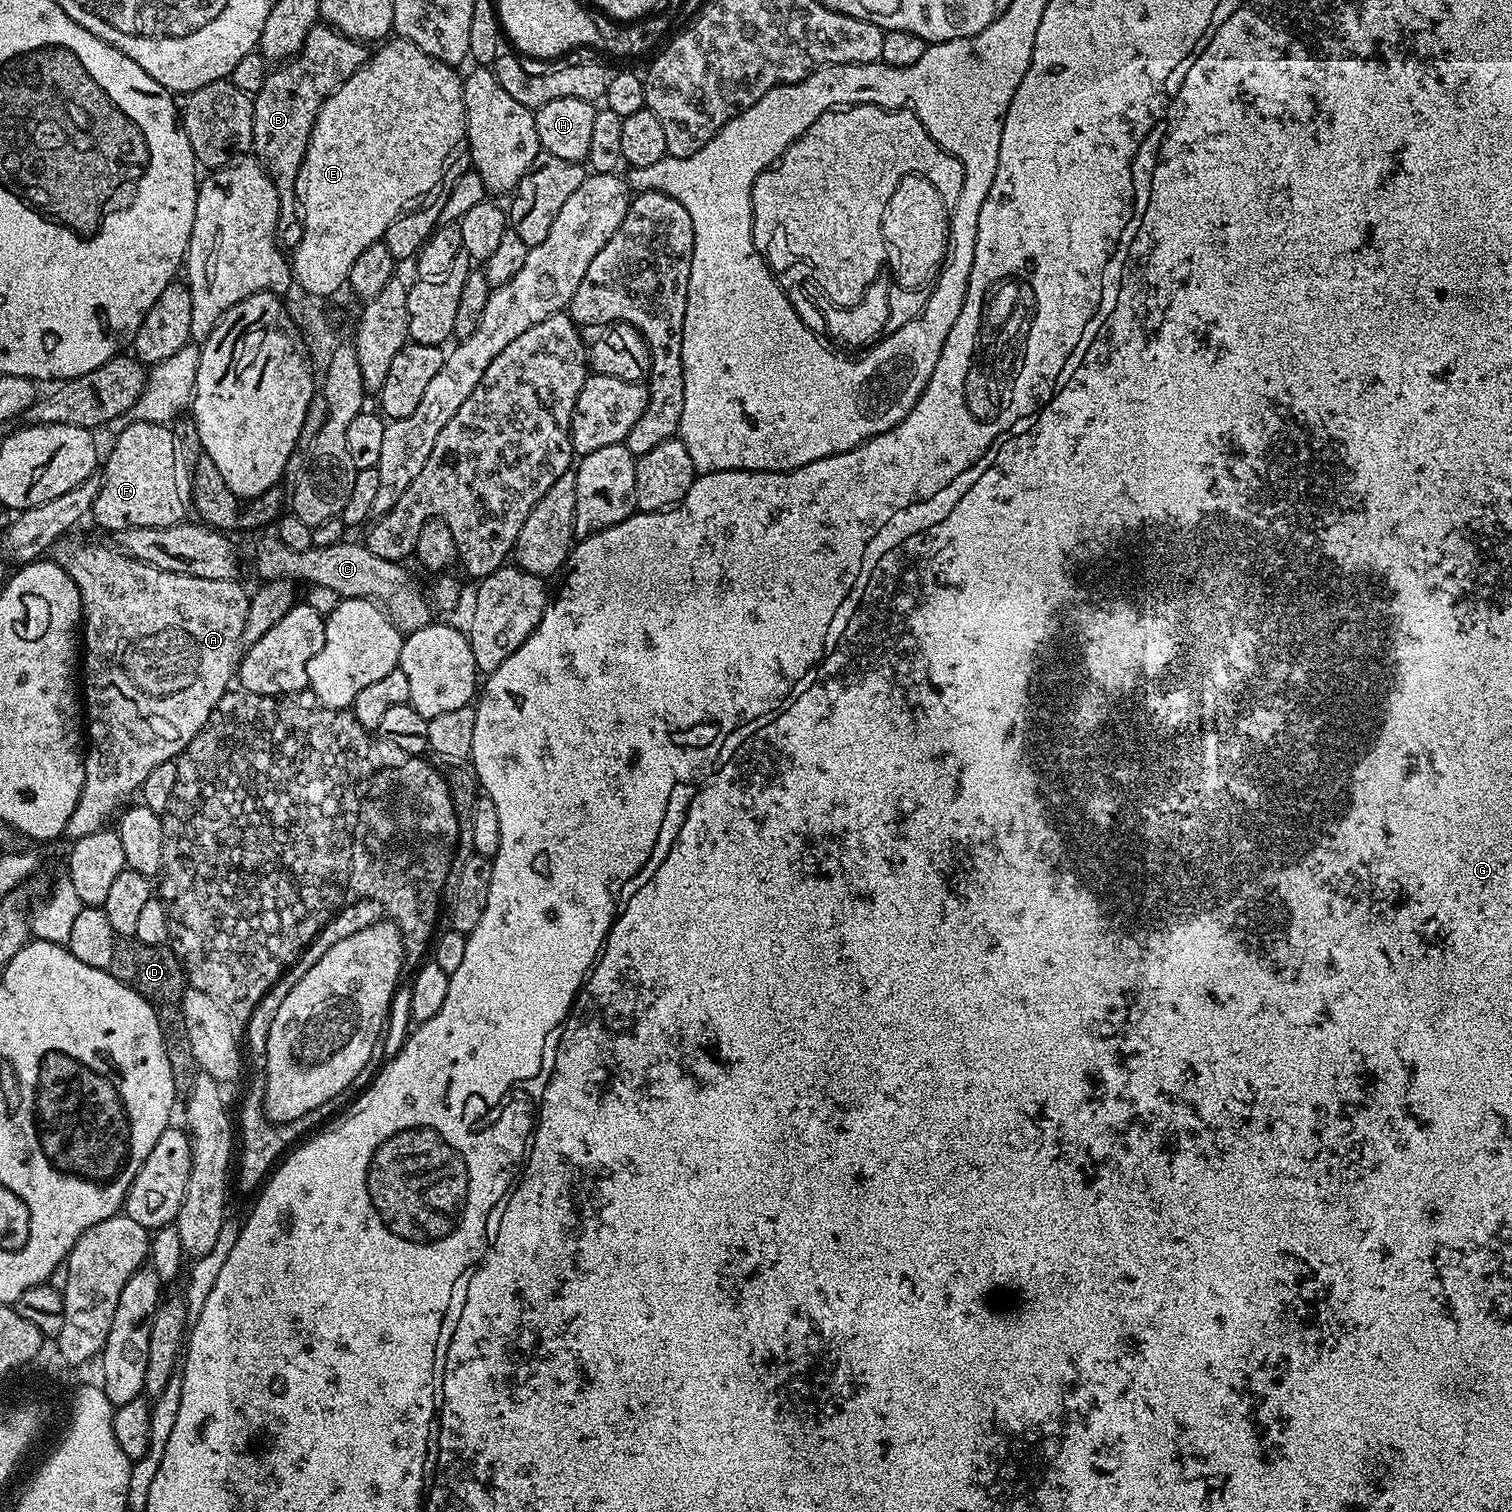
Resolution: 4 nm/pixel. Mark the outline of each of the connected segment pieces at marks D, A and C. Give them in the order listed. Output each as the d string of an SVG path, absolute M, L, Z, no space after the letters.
M120 938L114 946L114 958L110 958L107 971L111 972L115 980L137 992L152 1007L158 1018L158 1030L162 1030L162 1047L166 1050L166 1062L170 1062L170 1074L174 1078L176 1091L180 1094L190 1093L198 1069L182 1010L186 987L183 964L172 953L171 947L163 944L146 946L146 942L135 938Z
M61 538L50 549L51 559L55 560L66 574L78 586L80 591L80 607L82 609L82 704L86 709L86 755L84 758L84 785L78 798L78 806L74 806L74 814L70 814L70 822L66 822L64 836L69 841L82 838L86 834L94 834L108 820L108 815L127 798L135 793L144 783L146 774L154 770L154 766L162 766L162 762L175 760L185 746L195 738L207 724L216 703L229 691L234 673L238 668L238 657L242 652L242 630L246 626L246 610L248 609L249 589L244 589L236 580L215 580L214 578L190 578L186 574L174 574L141 560L135 560L115 547L107 548L104 544L83 544L80 540Z
M275 535L268 536L256 548L256 572L261 581L290 580L299 582L306 580L310 586L326 586L334 590L337 598L345 600L375 601L384 613L392 619L395 628L407 634L414 630L422 630L433 623L431 599L424 597L420 584L414 577L408 576L403 563L386 558L378 558L363 543L360 544L328 544L325 548L313 546L308 550L290 550L289 546Z

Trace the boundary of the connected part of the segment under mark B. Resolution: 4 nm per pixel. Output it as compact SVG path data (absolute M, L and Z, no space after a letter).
M320 22L306 34L306 42L300 53L283 61L268 73L262 90L258 90L252 102L254 130L252 152L257 164L261 164L274 182L280 199L278 240L285 249L295 250L304 233L304 221L300 218L296 203L296 183L314 122L322 102L334 94L366 63L370 52L361 41L352 40L334 28Z

